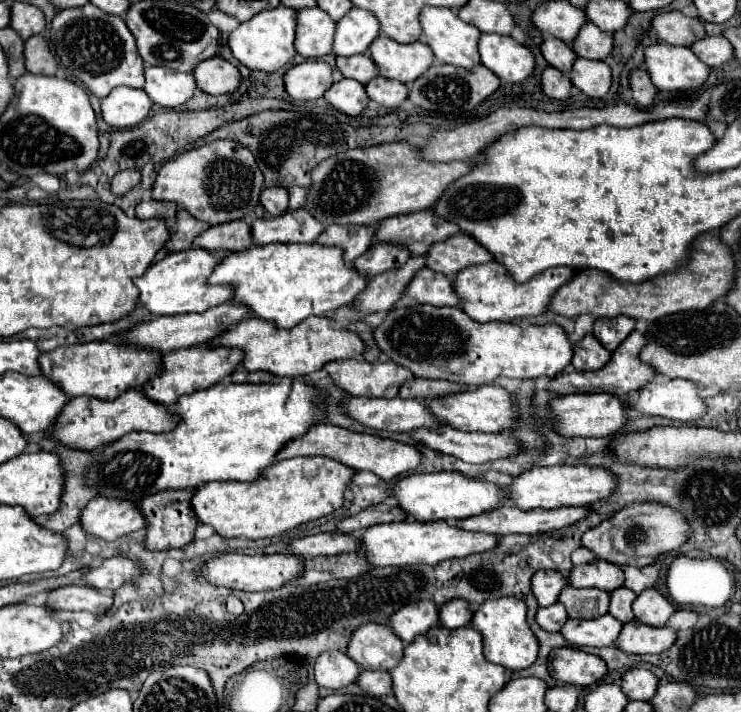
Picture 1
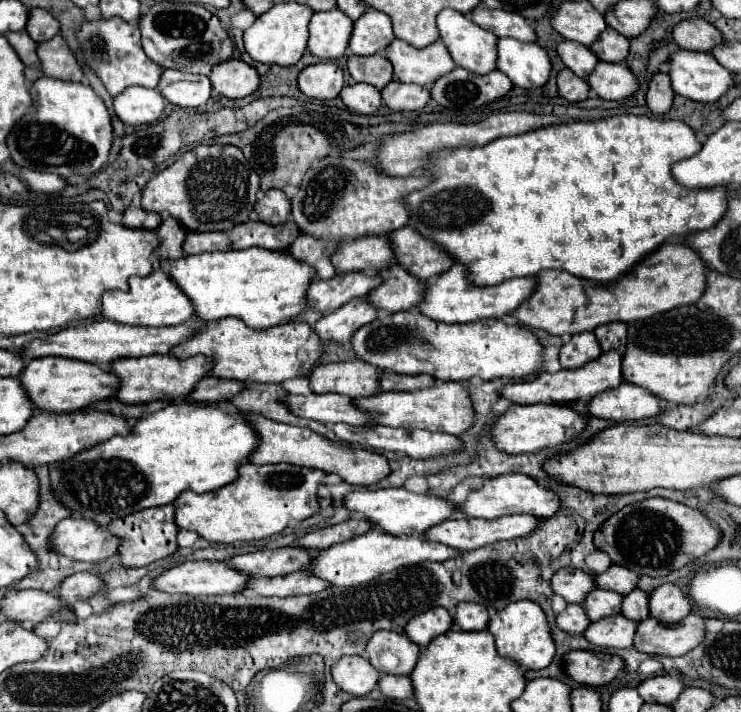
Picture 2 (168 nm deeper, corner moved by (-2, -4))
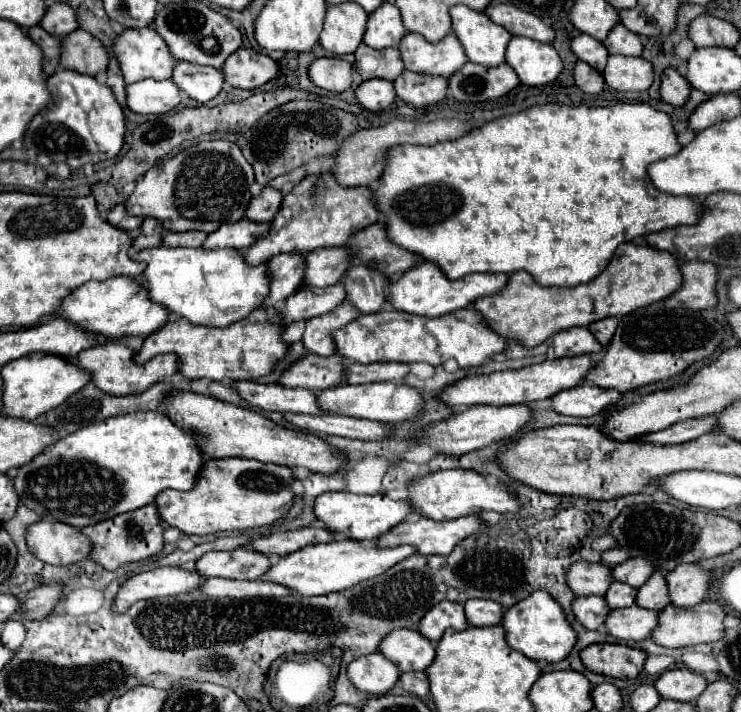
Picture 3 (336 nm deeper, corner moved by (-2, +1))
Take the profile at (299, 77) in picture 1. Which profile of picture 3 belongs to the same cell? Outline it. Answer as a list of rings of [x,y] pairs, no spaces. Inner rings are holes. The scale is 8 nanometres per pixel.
[[[317,58],[309,66],[309,80],[329,92],[343,92],[351,86],[351,64],[339,58]]]

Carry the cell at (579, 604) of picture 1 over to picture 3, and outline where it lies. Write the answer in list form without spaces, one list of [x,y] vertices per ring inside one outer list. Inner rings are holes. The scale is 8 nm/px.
[[[613,582],[605,594],[605,602],[607,602],[607,606],[611,606],[611,610],[627,608],[627,606],[633,606],[635,594],[637,594],[637,590],[633,586],[627,586],[623,582]]]

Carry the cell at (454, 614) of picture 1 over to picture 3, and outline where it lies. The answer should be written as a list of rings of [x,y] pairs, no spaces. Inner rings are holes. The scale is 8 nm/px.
[[[467,600],[465,618],[469,626],[495,626],[503,618],[503,606],[493,600]]]

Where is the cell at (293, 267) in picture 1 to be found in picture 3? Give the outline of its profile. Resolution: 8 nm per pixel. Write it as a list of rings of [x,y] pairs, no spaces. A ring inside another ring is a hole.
[[[157,246],[157,248],[141,250],[133,258],[147,262],[145,274],[143,274],[143,278],[139,278],[139,282],[149,290],[151,300],[163,304],[169,312],[175,312],[175,314],[187,318],[191,324],[225,328],[231,322],[249,318],[249,314],[253,310],[263,306],[263,302],[269,294],[269,286],[271,286],[271,278],[267,278],[267,262],[263,262],[263,266],[247,266],[247,262],[243,262],[243,254],[235,248],[207,250],[207,248]]]

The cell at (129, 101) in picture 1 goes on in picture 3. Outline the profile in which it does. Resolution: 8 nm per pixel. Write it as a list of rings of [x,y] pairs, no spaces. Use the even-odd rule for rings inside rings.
[[[141,80],[125,88],[127,106],[135,114],[165,114],[181,102],[181,92],[171,80]]]

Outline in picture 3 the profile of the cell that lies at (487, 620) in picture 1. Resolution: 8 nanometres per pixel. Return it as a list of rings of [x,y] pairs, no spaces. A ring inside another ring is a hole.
[[[535,590],[525,600],[507,608],[503,614],[501,626],[505,628],[507,644],[537,662],[539,660],[559,662],[571,652],[571,648],[575,644],[575,632],[569,626],[569,622],[565,620],[561,606],[557,606],[557,602],[549,594],[545,594],[545,590]]]

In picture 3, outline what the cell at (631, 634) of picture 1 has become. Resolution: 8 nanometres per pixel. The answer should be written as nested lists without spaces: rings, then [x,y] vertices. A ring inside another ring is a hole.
[[[701,602],[693,608],[677,608],[667,606],[659,612],[659,626],[651,632],[651,640],[665,648],[685,648],[685,646],[697,646],[703,642],[715,642],[723,638],[723,606],[719,602]]]

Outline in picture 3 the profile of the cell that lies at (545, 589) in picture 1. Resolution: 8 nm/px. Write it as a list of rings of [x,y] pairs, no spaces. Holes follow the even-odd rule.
[[[575,562],[567,570],[567,586],[575,596],[603,596],[611,584],[611,570],[601,564]]]

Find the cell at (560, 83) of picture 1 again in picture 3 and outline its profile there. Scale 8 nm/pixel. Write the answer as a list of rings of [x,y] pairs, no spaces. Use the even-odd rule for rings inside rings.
[[[577,62],[575,64],[573,78],[575,78],[575,86],[579,90],[583,90],[585,94],[597,94],[597,92],[603,90],[601,74],[597,70],[593,70],[591,66],[587,66],[585,62]]]

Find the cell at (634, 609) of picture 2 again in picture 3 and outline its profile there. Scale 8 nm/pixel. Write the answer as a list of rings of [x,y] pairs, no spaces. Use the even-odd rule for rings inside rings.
[[[655,572],[639,590],[637,590],[637,598],[635,604],[645,608],[645,610],[655,610],[661,612],[667,604],[667,582],[665,576],[661,572]]]

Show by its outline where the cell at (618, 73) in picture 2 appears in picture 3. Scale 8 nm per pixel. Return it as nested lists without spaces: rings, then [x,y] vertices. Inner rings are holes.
[[[609,56],[603,78],[613,90],[643,92],[653,84],[653,66],[643,58]]]

